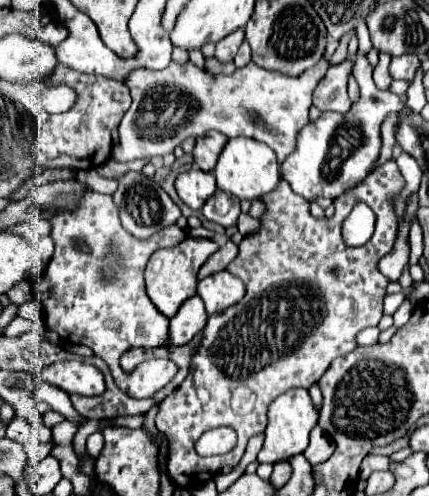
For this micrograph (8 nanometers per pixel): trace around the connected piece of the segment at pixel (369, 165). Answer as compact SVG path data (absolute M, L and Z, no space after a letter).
M366 23L356 25L358 31L358 55L354 61L354 77L360 85L360 101L352 105L350 115L338 115L332 111L322 113L312 125L306 125L298 135L298 147L282 163L282 179L290 183L296 195L308 201L318 197L338 197L346 189L362 181L372 169L380 153L380 123L390 111L404 109L406 95L380 91L372 81L372 65L366 61L366 51L372 47Z

